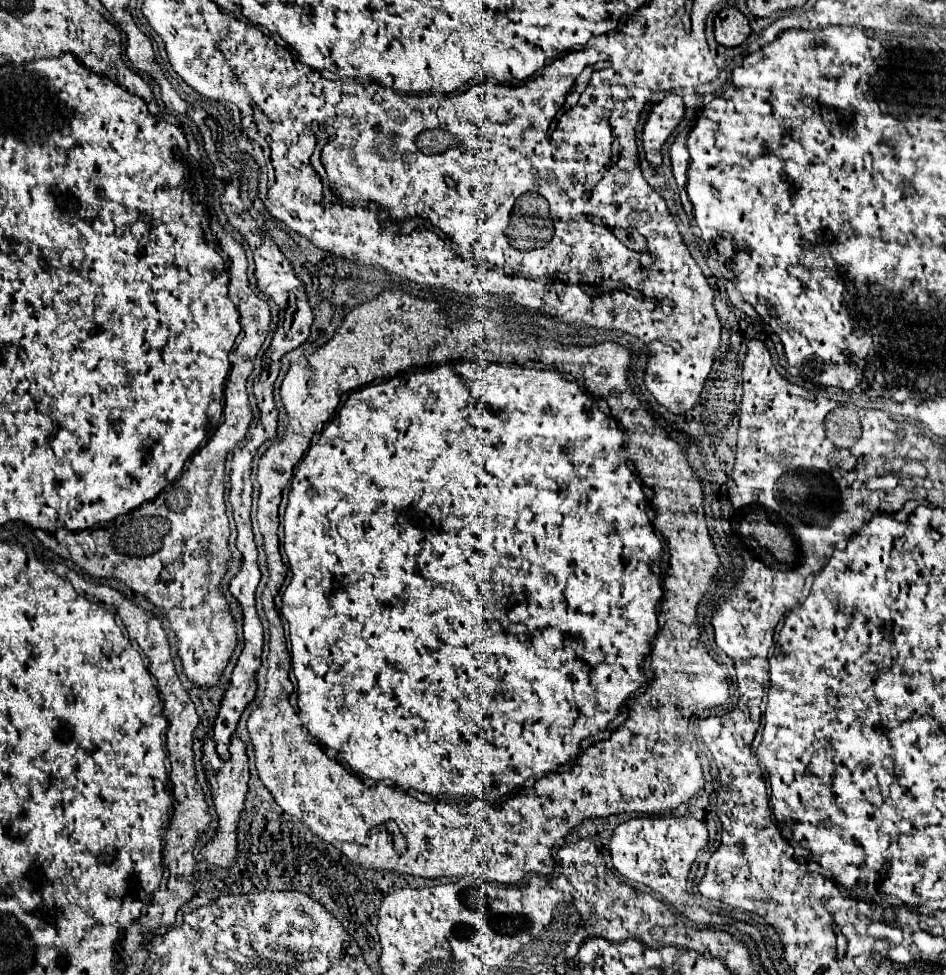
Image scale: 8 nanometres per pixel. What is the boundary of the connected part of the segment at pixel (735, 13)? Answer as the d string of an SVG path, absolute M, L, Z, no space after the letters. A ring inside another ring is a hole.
M725 8L715 18L715 40L721 46L739 46L751 34L749 20L737 8Z

